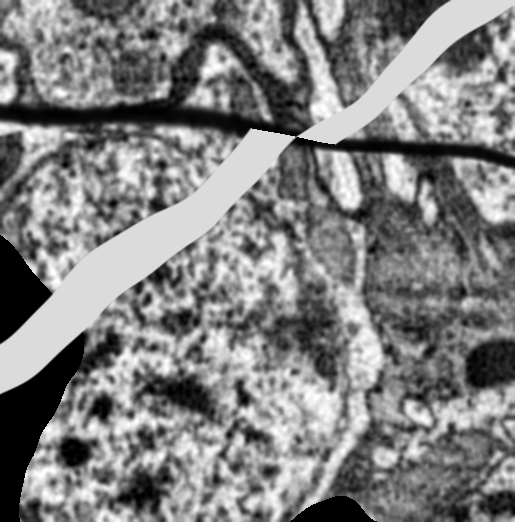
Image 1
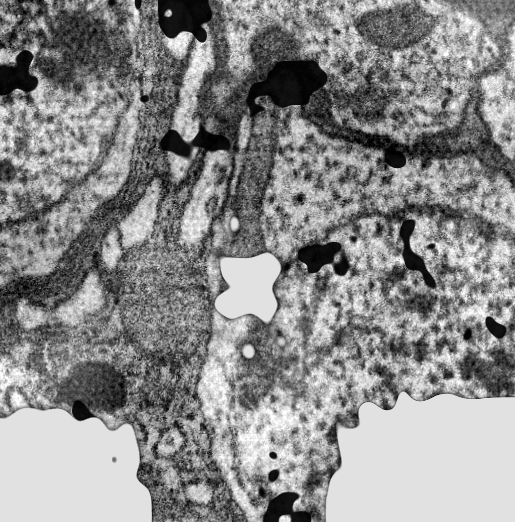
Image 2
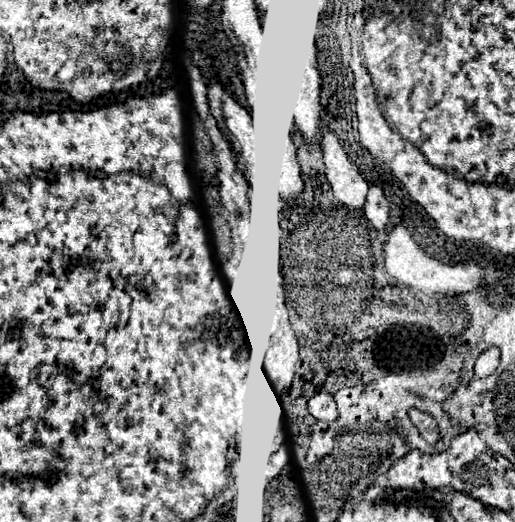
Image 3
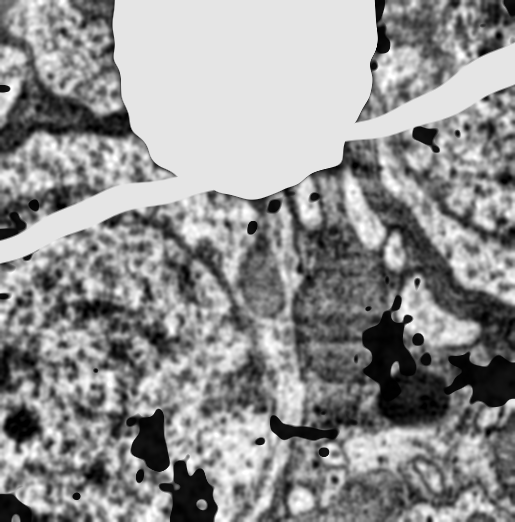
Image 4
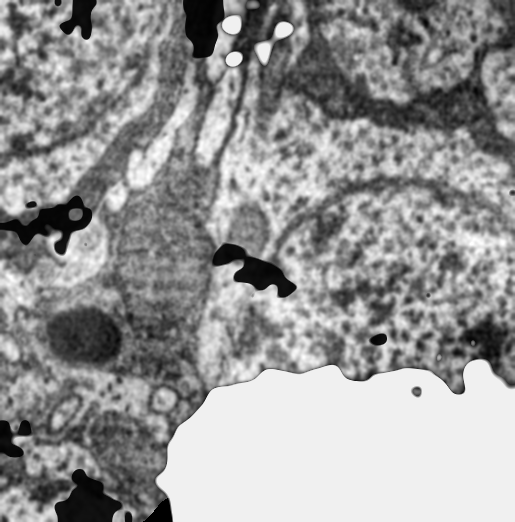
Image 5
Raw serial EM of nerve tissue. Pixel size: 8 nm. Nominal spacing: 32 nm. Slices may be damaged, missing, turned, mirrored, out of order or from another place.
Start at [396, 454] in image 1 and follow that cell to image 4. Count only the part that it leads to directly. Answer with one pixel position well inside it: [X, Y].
[301, 499]

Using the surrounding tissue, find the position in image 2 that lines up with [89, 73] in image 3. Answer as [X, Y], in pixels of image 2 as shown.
[396, 116]

